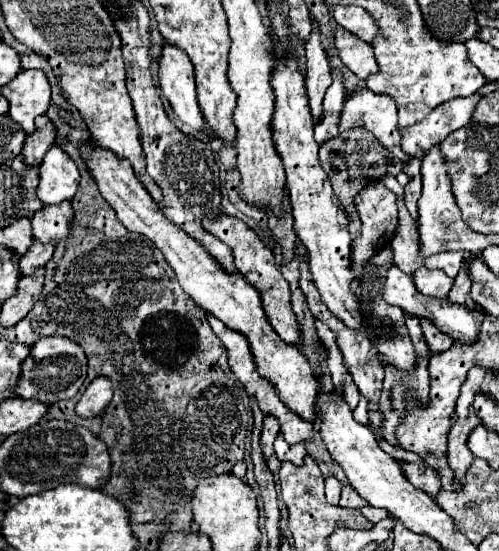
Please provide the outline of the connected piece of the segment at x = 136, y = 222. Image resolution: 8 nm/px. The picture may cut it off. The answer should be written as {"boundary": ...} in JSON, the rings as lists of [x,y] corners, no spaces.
{"boundary":[[[82,148],[82,158],[86,160],[100,194],[104,200],[114,208],[118,214],[120,222],[130,230],[144,234],[148,240],[156,244],[156,248],[164,254],[166,262],[172,266],[176,272],[176,278],[180,286],[192,296],[192,300],[204,308],[206,312],[212,312],[218,320],[222,320],[228,328],[244,334],[252,346],[254,360],[260,368],[260,374],[270,378],[284,400],[284,404],[300,414],[304,420],[316,420],[316,404],[318,404],[318,392],[320,392],[320,382],[318,376],[314,374],[308,358],[292,344],[286,344],[284,340],[278,338],[276,330],[270,326],[270,320],[262,308],[260,292],[252,288],[244,276],[230,276],[224,274],[220,264],[192,238],[188,236],[182,228],[172,224],[162,212],[160,206],[154,202],[154,198],[148,194],[148,190],[142,186],[142,182],[136,178],[132,172],[132,166],[128,160],[116,158],[110,150],[90,150]]]}

